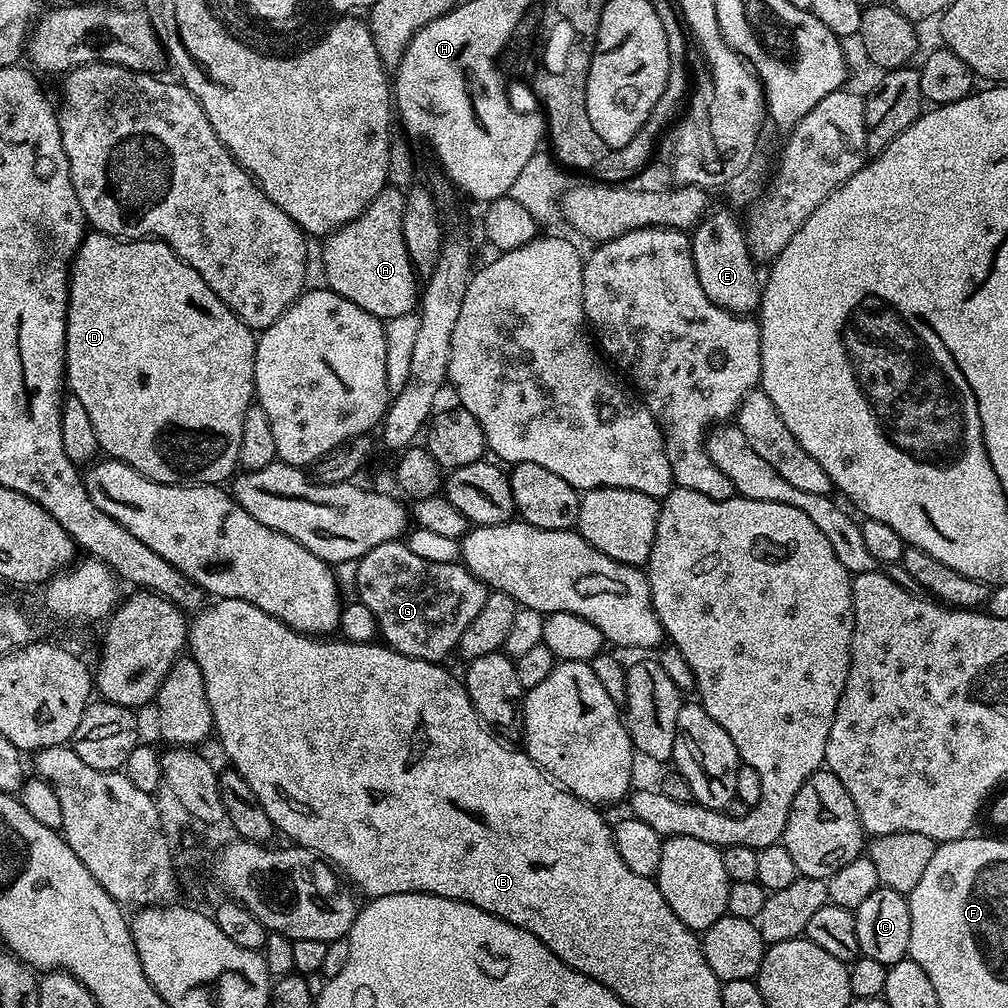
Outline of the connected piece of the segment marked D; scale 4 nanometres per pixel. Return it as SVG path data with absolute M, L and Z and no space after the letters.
M89 231L68 278L68 321L66 322L66 346L64 347L64 371L66 384L71 395L82 402L90 423L98 434L101 453L105 457L121 460L126 466L138 470L146 478L159 484L214 484L223 485L237 471L242 446L242 424L246 410L253 407L256 395L254 362L258 336L224 305L222 298L202 282L202 274L194 270L163 240L145 238L142 240L122 240L108 236L105 232Z

